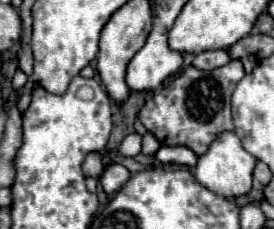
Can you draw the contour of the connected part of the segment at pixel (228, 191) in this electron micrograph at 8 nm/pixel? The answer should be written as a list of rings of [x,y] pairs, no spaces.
[[[221,132],[213,140],[209,150],[199,158],[195,176],[211,192],[217,192],[219,196],[225,196],[225,198],[233,198],[233,196],[247,194],[251,190],[251,174],[253,174],[255,162],[257,162],[255,156],[241,146],[241,140],[235,132]]]

